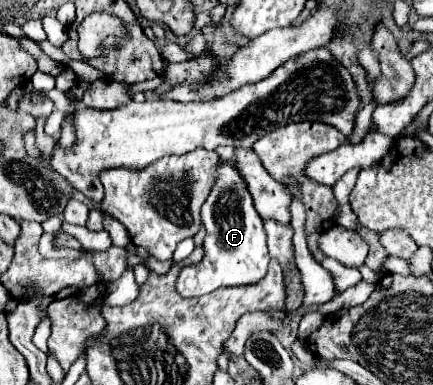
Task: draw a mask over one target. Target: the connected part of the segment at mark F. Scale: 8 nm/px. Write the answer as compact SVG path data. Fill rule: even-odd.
M222 162L218 168L218 180L212 186L202 210L202 226L206 228L204 238L204 258L198 266L182 268L176 288L182 296L202 296L214 288L222 286L250 286L260 282L268 272L268 248L262 220L252 204L244 180L232 166L232 162Z

